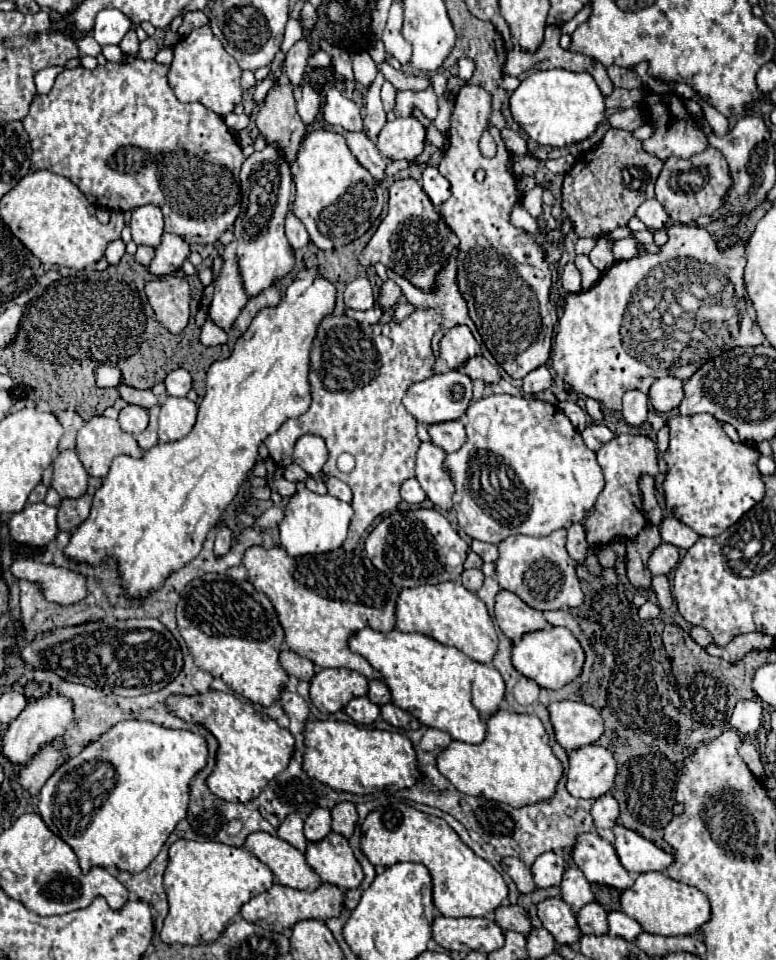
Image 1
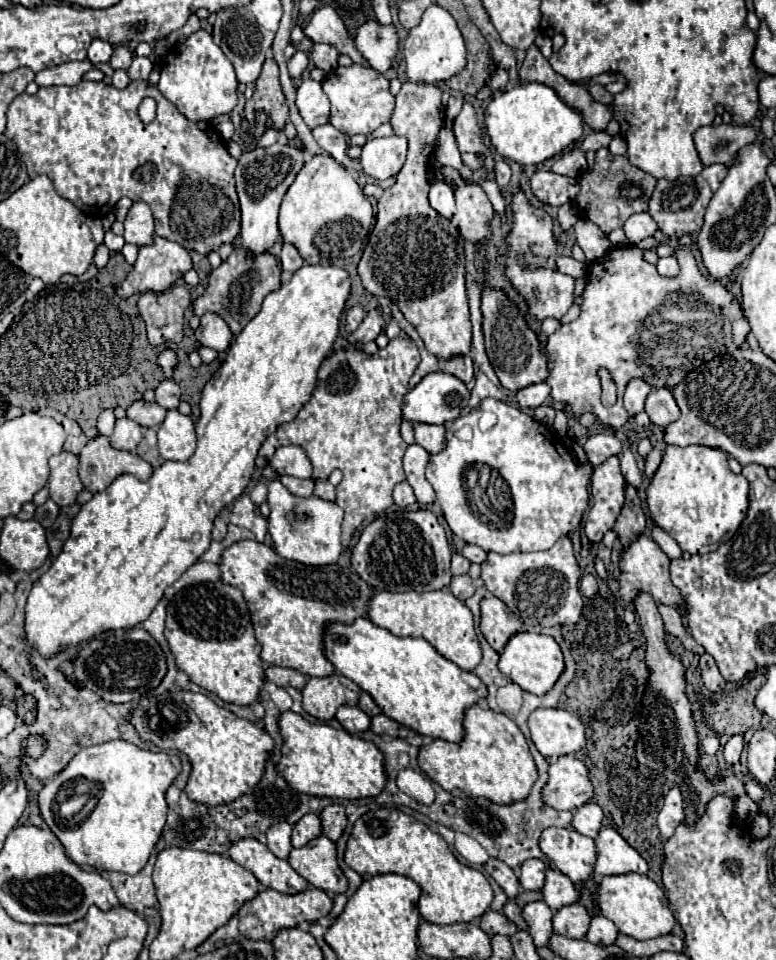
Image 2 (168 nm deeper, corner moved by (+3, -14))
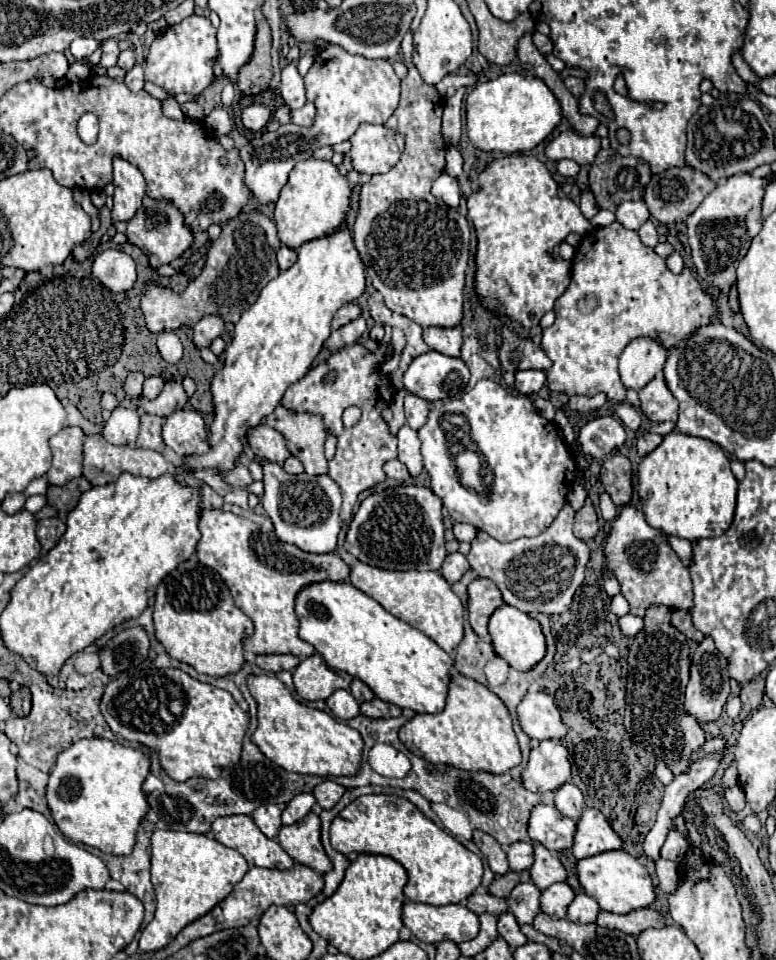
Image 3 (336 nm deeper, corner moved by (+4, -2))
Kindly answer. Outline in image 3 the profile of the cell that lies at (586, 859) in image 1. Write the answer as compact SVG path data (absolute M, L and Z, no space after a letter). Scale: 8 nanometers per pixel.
M537 804L531 808L527 834L549 850L563 850L573 844L573 824L575 820L561 816L557 808L549 804Z

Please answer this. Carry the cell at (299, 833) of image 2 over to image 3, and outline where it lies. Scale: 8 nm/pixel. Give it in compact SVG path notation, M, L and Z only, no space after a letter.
M301 792L301 794L293 796L287 802L287 806L285 806L283 814L281 814L283 824L295 824L297 820L301 820L305 814L311 812L313 804L315 804L315 798L311 794L307 794L307 792Z

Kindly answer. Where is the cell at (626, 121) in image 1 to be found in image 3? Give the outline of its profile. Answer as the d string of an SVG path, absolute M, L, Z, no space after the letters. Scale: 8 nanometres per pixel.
M561 132L545 146L545 156L549 160L563 160L571 158L577 164L591 164L595 160L595 154L599 152L599 136L579 136L577 132Z

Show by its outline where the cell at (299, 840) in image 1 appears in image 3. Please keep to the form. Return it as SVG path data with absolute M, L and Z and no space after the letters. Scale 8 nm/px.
M277 804L259 806L253 810L251 818L267 838L275 838L281 828L281 808Z

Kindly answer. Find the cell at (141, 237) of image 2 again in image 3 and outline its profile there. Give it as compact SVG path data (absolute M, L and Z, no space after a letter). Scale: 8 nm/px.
M121 156L113 158L113 220L127 222L133 218L133 212L141 206L141 200L145 196L145 178L143 174L123 160Z

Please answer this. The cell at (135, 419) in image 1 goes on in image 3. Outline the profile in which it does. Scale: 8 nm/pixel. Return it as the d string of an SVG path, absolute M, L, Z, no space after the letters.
M115 408L105 422L103 438L115 446L133 446L139 434L139 414L133 408Z

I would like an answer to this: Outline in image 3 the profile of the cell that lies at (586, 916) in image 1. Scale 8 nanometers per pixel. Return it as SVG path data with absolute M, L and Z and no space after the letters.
M551 884L541 892L541 912L553 916L553 918L565 918L565 908L569 906L569 900L573 900L575 892L569 888L569 884Z

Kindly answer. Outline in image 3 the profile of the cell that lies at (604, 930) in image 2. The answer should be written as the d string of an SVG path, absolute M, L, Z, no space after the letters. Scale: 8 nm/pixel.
M581 892L581 894L575 894L573 902L569 904L567 918L571 922L577 922L577 924L589 924L589 922L595 922L599 910L601 910L599 904L591 896Z

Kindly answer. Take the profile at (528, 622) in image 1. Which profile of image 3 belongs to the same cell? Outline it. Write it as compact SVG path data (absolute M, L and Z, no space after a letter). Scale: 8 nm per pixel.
M475 578L467 586L467 610L469 610L469 624L473 632L481 638L487 636L487 624L489 616L503 604L501 592L497 592L497 586L487 578Z

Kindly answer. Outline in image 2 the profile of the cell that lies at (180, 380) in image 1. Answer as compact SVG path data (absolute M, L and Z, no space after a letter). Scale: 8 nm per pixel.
M166 374L166 378L160 382L160 386L156 388L156 402L170 410L170 408L178 408L180 404L180 396L182 396L182 390L180 386L172 380L172 374Z

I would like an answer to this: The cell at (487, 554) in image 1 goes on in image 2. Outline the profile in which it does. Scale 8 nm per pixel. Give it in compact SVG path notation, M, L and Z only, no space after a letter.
M468 544L468 546L464 546L462 554L464 554L464 558L468 558L470 562L476 562L476 564L482 564L486 560L486 552L482 548L478 548L478 546Z

